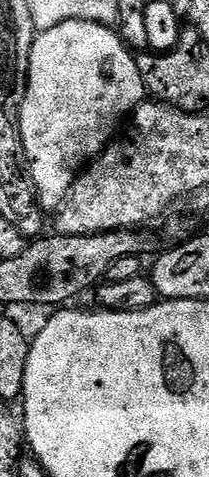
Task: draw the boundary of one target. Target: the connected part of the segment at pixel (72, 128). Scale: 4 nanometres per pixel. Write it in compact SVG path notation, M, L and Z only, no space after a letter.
M69 19L41 32L35 39L30 58L30 80L20 122L22 144L43 208L58 209L65 204L83 168L110 146L119 134L118 126L122 122L125 124L147 98L146 79L133 53L125 38L113 26L95 23L92 19Z

